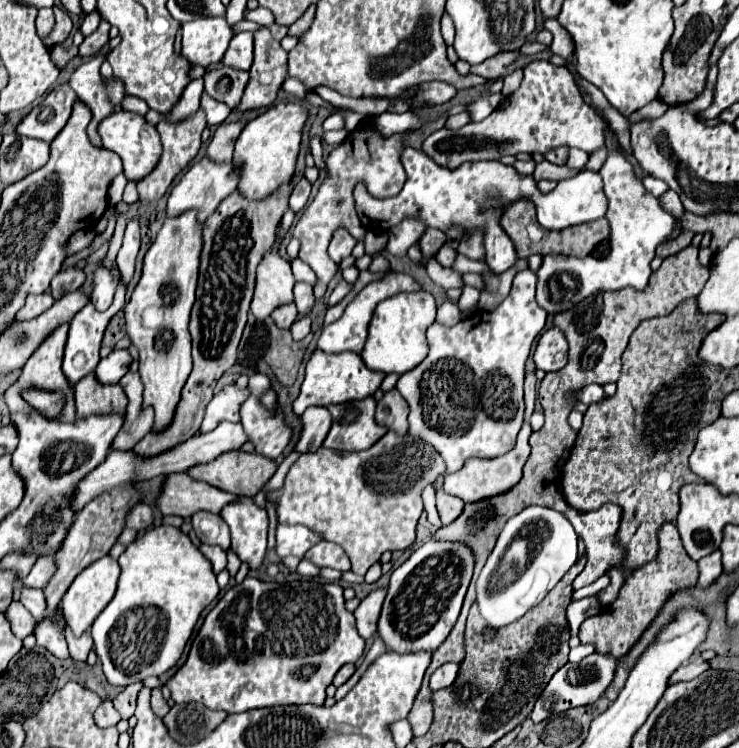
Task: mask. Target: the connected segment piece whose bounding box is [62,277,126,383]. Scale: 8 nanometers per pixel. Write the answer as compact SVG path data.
M120 278L118 289L114 295L112 305L106 309L106 311L96 311L92 303L88 303L82 311L78 311L74 315L74 319L70 321L70 331L68 331L68 343L65 345L64 357L62 362L62 370L64 375L68 377L70 383L76 383L80 381L82 377L86 377L88 373L94 371L94 367L98 365L100 361L100 348L102 343L102 335L104 335L104 329L108 325L108 321L125 306L126 303L126 287L123 278Z

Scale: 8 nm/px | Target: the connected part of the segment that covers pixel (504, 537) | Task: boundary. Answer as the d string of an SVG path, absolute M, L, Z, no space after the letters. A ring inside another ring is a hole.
M540 505L526 507L524 511L520 511L512 519L508 519L508 523L504 525L504 529L502 529L498 541L496 541L494 551L490 553L484 569L480 571L480 577L476 581L476 603L480 607L480 615L494 629L500 629L500 627L510 625L512 621L518 621L528 609L538 605L548 595L548 591L564 577L564 573L576 563L576 559L578 559L578 537L576 537L576 531L574 531L572 523L562 513L558 513L550 507L540 507ZM516 535L522 535L528 541L530 539L538 541L534 559L514 583L510 583L508 587L494 587L490 591L488 589L490 579L492 579L502 555L506 553L508 545L512 543L512 539Z

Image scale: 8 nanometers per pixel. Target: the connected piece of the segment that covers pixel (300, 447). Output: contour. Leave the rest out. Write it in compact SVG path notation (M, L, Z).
M310 407L302 415L302 423L304 423L304 431L296 445L296 451L300 453L316 451L326 439L326 433L330 431L330 425L332 425L330 411L326 407Z

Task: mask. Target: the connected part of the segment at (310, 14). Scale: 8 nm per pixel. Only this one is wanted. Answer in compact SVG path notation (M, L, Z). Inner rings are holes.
M310 5L310 9L306 11L306 15L302 15L294 25L290 25L288 35L302 35L314 21L314 13L316 13L316 5Z

